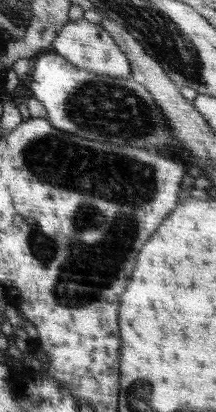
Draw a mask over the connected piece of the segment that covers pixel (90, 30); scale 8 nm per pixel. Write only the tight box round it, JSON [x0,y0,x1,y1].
[52,18,132,78]

